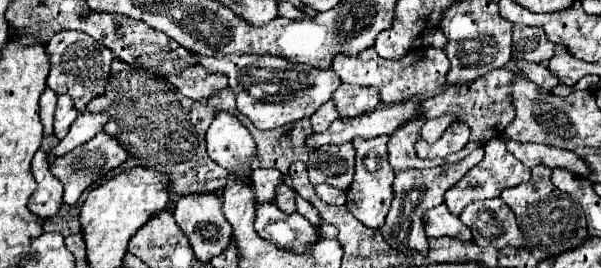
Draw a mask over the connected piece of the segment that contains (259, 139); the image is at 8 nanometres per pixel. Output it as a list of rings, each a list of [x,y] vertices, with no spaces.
[[[310,118],[294,122],[294,126],[284,126],[278,130],[262,132],[258,128],[250,128],[250,134],[256,142],[256,156],[252,162],[252,170],[256,168],[276,168],[282,172],[284,182],[292,186],[288,168],[294,160],[306,160],[308,148],[304,148],[304,138],[312,134]]]

